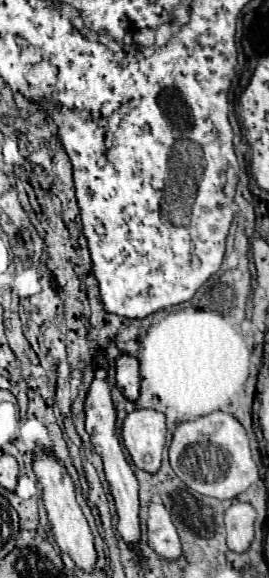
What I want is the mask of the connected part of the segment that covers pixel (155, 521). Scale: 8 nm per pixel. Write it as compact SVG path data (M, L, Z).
M161 501L149 503L149 515L147 515L147 535L149 545L163 557L163 559L179 559L181 557L181 541L177 535L177 529L171 521L171 515L163 507Z

